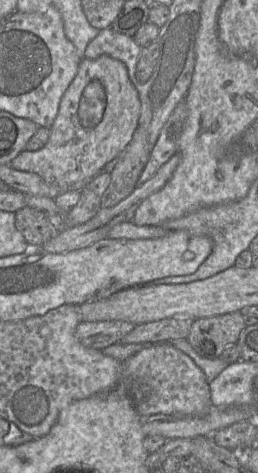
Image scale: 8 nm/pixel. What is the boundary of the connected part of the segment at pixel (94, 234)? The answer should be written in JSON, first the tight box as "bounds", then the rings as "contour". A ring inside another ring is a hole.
{"bounds":[40,153,181,253],"contour":[[[176,153],[169,161],[167,161],[161,168],[143,185],[137,186],[131,194],[120,201],[117,205],[109,208],[101,208],[97,214],[84,224],[77,226],[66,226],[64,230],[55,233],[48,241],[40,247],[48,253],[67,253],[70,251],[86,248],[93,243],[108,237],[109,231],[117,224],[129,222],[133,220],[136,209],[140,204],[150,195],[156,193],[164,187],[164,185],[172,177],[176,170],[181,156]]]}

